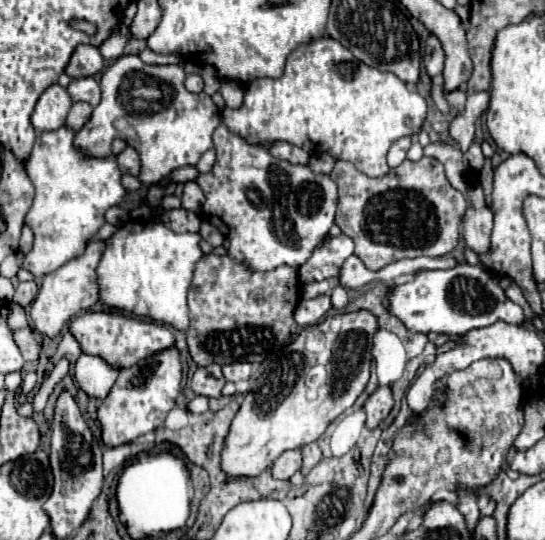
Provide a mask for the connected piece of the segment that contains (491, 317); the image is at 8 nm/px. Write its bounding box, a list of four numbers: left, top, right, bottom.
[388,262,526,336]

